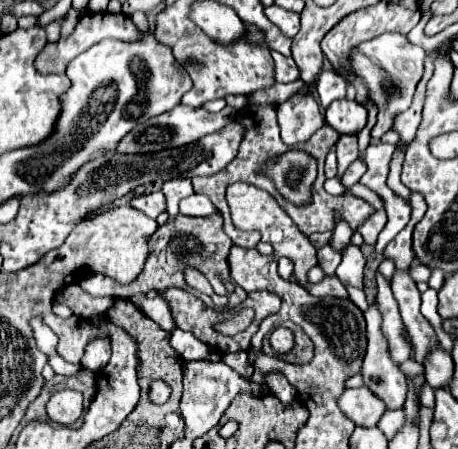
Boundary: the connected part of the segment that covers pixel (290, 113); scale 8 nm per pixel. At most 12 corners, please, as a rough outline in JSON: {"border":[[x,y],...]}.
{"border":[[299,91],[279,105],[287,145],[307,141],[323,123],[319,103]]}

